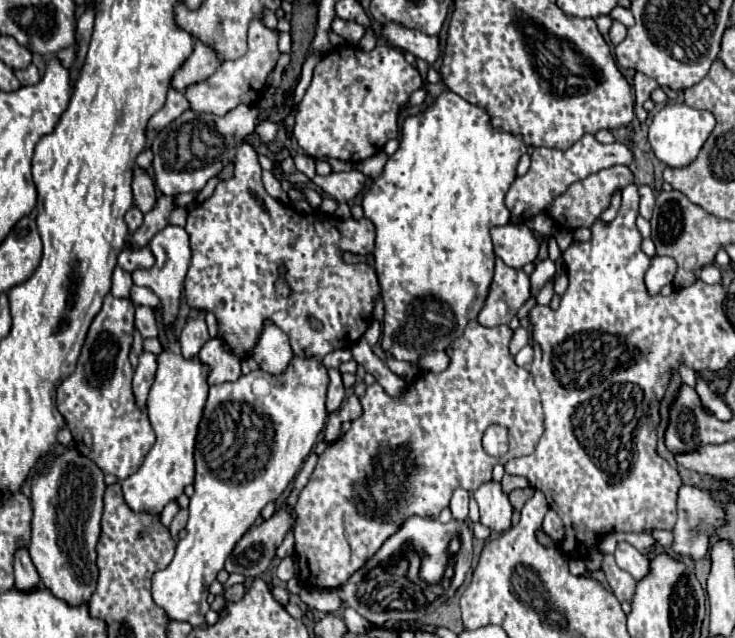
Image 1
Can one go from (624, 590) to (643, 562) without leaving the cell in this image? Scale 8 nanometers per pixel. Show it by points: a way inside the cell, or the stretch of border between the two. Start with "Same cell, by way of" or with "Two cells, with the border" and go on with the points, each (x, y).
Two cells, with the border (614, 555), (617, 565), (621, 569), (623, 569), (623, 571), (628, 571), (637, 580)

